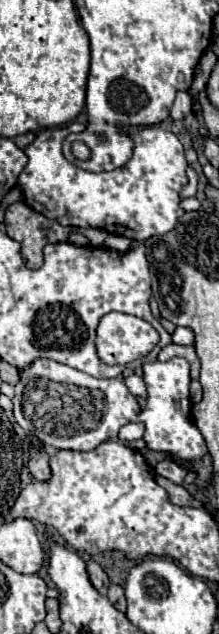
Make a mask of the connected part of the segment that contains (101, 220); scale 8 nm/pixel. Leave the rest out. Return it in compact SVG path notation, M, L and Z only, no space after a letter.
M70 123L60 129L46 129L38 133L38 137L24 149L24 153L28 155L28 163L18 177L18 187L22 189L22 195L28 207L32 207L36 213L48 219L58 221L64 227L96 227L112 235L128 237L132 241L144 241L154 235L168 233L178 223L180 215L184 215L184 209L180 205L182 203L180 191L188 183L188 177L186 177L188 163L184 159L184 147L180 139L172 131L164 131L158 125L140 127L138 131L130 133L130 139L134 141L134 153L128 159L128 163L108 173L90 173L68 163L62 153L64 139L70 133L80 133L80 131L84 131L82 123Z

